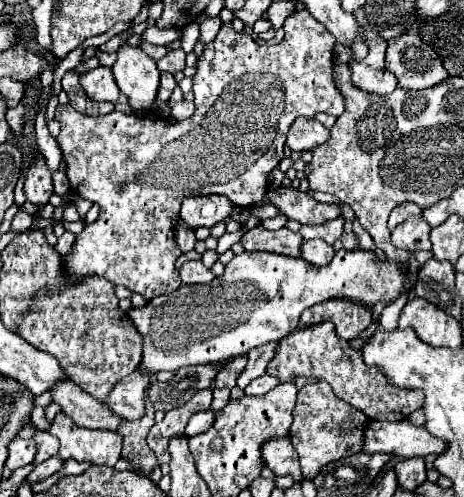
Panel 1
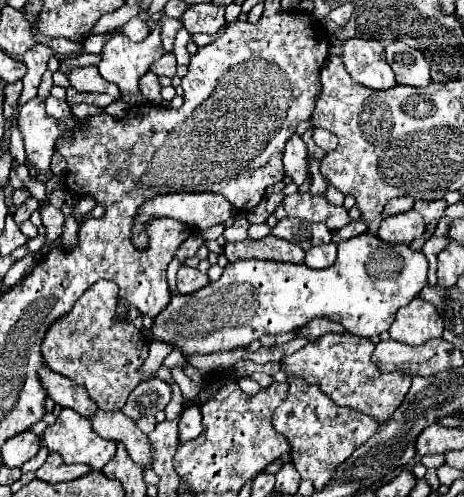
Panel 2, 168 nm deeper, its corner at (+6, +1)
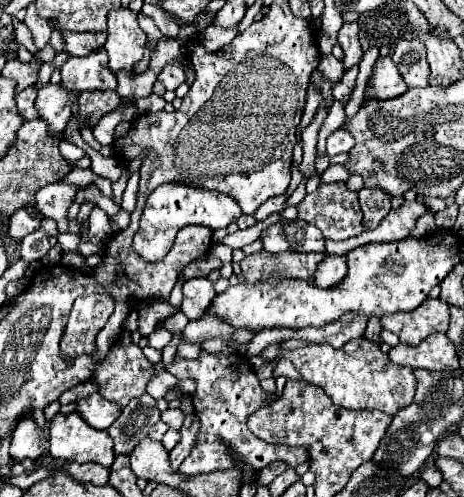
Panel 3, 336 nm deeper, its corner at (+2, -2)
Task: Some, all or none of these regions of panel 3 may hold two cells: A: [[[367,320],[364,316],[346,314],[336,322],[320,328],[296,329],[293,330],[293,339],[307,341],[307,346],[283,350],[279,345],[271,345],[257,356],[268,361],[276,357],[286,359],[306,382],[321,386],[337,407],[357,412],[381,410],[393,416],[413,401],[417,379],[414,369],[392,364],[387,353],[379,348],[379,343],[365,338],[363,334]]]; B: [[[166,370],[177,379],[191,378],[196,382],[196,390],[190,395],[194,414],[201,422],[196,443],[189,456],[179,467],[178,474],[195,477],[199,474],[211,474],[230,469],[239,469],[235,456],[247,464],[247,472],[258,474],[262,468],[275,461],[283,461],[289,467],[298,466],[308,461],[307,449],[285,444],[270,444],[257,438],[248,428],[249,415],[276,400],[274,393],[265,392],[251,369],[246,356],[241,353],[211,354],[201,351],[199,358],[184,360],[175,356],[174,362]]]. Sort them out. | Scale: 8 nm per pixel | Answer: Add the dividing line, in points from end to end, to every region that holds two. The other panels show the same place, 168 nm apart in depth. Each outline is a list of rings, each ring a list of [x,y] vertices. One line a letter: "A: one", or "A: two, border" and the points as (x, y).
A: two, border (363, 336), (360, 335), (350, 339), (341, 347), (335, 347), (325, 342), (309, 344)
B: one

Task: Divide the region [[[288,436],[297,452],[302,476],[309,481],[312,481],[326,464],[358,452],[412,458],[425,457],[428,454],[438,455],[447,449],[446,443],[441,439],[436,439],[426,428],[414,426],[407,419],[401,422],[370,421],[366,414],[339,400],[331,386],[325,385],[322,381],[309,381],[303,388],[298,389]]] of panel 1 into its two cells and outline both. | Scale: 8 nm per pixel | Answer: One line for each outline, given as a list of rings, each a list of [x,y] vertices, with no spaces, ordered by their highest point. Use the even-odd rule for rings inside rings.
[[[309,381],[298,389],[288,436],[297,452],[303,478],[312,481],[326,464],[361,452],[363,431],[369,422],[366,414],[339,400],[331,386],[322,381]]]
[[[407,419],[401,422],[373,420],[363,431],[361,452],[368,455],[385,453],[397,458],[412,458],[438,455],[444,449],[447,449],[446,443],[436,439],[426,428],[414,426]]]

